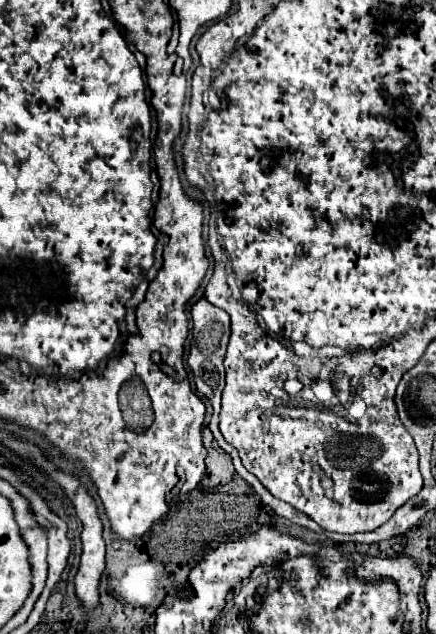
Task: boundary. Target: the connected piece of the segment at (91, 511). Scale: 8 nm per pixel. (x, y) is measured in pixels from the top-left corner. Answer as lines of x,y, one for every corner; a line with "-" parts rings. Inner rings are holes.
79,486
77,490
75,508
83,524
83,532
81,532
83,554
73,584
83,610
89,612
99,606
99,582
105,568
105,542
101,538
103,524
97,516
97,506
93,498
87,494
83,486

